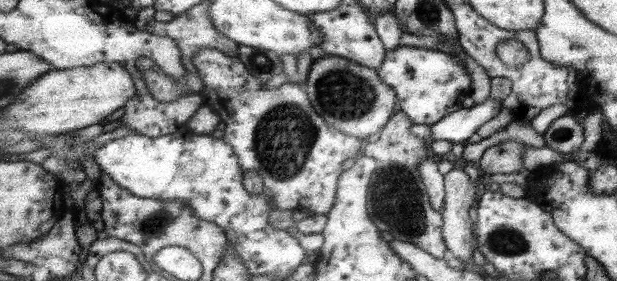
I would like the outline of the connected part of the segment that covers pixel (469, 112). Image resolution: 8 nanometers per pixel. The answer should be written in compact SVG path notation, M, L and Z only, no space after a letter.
M489 98L483 103L475 103L470 108L450 113L439 123L432 125L430 141L445 139L452 143L463 143L469 137L473 137L479 131L479 127L497 117L503 106L503 99Z

